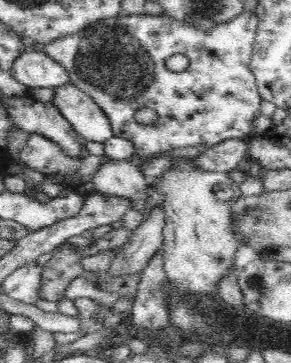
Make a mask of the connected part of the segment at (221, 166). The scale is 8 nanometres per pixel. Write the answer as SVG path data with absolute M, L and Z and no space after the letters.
M228 139L224 143L206 148L194 158L194 167L204 171L227 172L240 167L240 162L249 149L249 139Z

